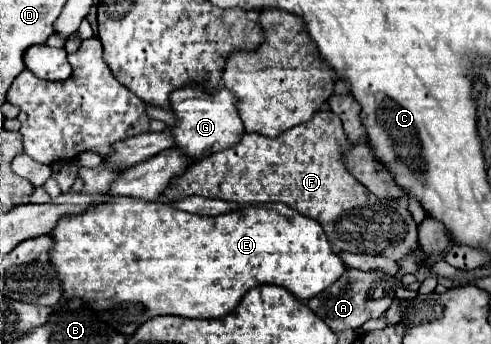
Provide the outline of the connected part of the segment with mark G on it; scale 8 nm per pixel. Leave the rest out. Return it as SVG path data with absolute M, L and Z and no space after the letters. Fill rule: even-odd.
M182 87L170 95L170 101L176 115L176 127L172 127L176 147L194 161L204 157L204 153L208 151L216 153L220 149L230 149L246 133L236 109L238 97L228 89L218 89L214 95L210 95L202 93L202 89L196 87Z

